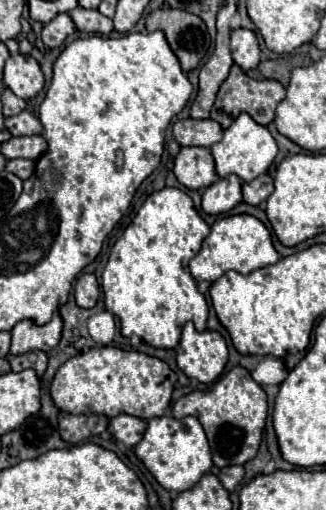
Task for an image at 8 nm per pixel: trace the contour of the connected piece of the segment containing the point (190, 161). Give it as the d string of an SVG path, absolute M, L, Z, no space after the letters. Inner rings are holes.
M199 146L181 148L181 152L175 158L173 172L179 184L183 184L189 190L209 188L213 182L219 180L209 148Z

